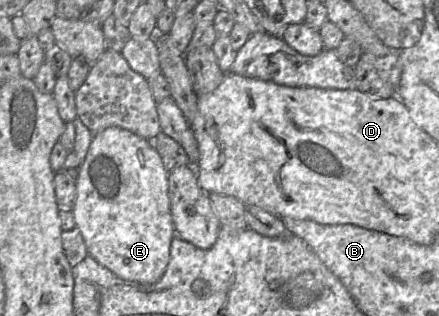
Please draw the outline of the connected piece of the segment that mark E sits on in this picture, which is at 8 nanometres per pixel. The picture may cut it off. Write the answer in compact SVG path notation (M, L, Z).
M108 127L98 133L95 133L88 148L86 157L79 168L78 177L76 179L76 198L72 212L76 226L80 230L84 239L88 254L116 276L126 281L141 284L153 284L162 277L170 259L170 247L172 239L175 236L175 228L172 220L168 195L168 171L164 167L161 156L154 147L154 143L120 127Z

